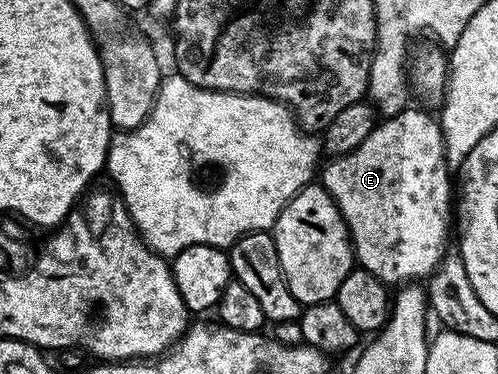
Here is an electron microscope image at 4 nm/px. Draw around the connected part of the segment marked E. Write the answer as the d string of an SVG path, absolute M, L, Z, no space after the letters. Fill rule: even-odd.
M408 106L403 112L397 116L388 119L381 119L374 131L366 138L366 142L362 142L362 146L358 146L358 150L350 150L350 154L345 156L334 156L327 161L322 168L322 176L324 172L324 180L322 186L330 194L330 198L334 198L334 202L338 206L338 210L342 214L342 218L348 227L348 236L352 239L352 250L354 260L357 265L366 270L370 270L370 274L374 274L374 278L378 278L384 284L389 286L408 286L413 282L423 281L436 271L436 267L442 262L444 253L449 251L448 244L448 227L454 224L454 184L452 188L453 173L446 162L446 154L444 153L444 135L440 129L440 121L435 115L432 116L428 112L419 112L414 106Z

